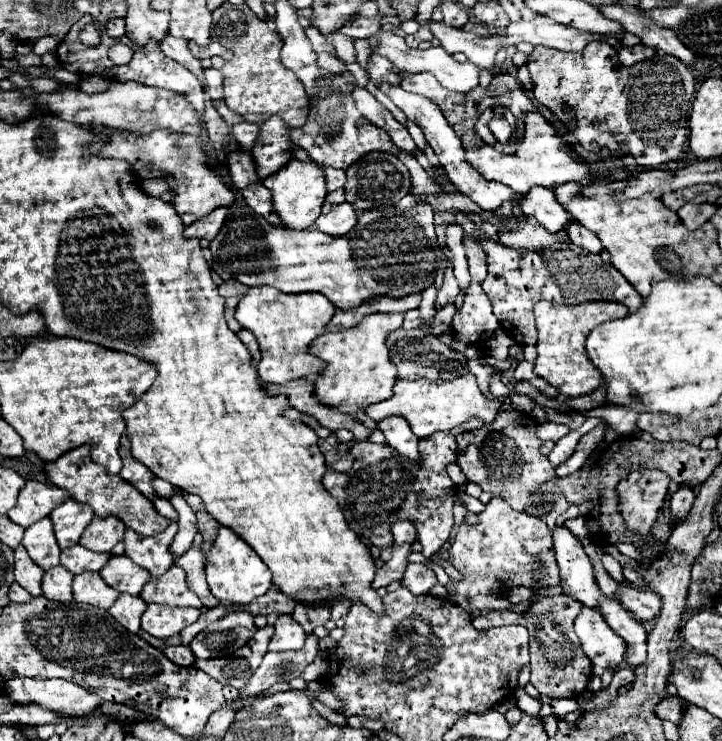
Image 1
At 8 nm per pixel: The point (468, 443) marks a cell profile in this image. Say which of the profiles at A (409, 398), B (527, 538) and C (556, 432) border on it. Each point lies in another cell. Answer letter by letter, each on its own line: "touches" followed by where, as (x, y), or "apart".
A: touches (493, 421)
B: touches (507, 503)
C: touches (536, 434)

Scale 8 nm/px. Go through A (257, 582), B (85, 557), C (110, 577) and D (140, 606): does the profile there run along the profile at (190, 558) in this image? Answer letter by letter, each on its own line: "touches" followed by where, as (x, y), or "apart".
A: touches (207, 582)
B: apart
C: apart
D: apart

